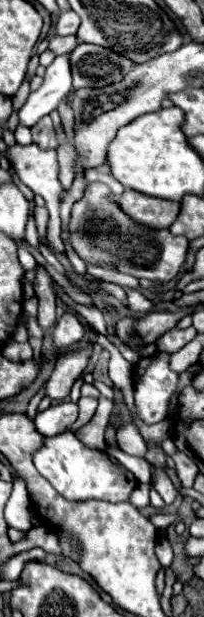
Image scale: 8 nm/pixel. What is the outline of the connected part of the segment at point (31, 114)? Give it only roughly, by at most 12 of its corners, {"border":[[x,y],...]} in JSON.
{"border":[[71,53],[57,55],[45,83],[19,109],[33,127],[49,115],[71,85]]}

